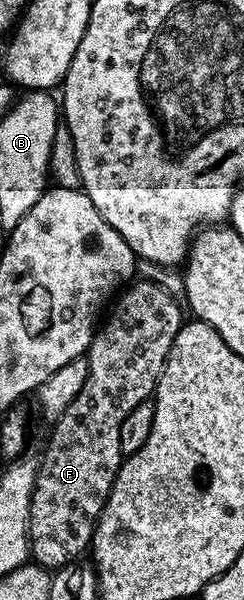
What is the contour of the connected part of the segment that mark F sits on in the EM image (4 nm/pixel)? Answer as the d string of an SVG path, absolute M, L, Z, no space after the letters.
M155 280L132 281L114 302L106 311L91 340L91 346L87 349L85 384L65 408L65 412L54 419L55 431L43 450L43 459L40 457L37 462L35 487L29 504L27 540L34 565L42 566L48 572L70 566L88 553L95 525L105 508L107 497L113 488L113 480L125 457L119 450L121 420L125 420L125 416L129 416L129 412L133 412L137 404L148 401L154 395L161 372L167 367L167 357L173 348L173 340L185 321L185 315L179 311L180 303L173 296L169 296L169 292L165 292L165 288L161 288Z

